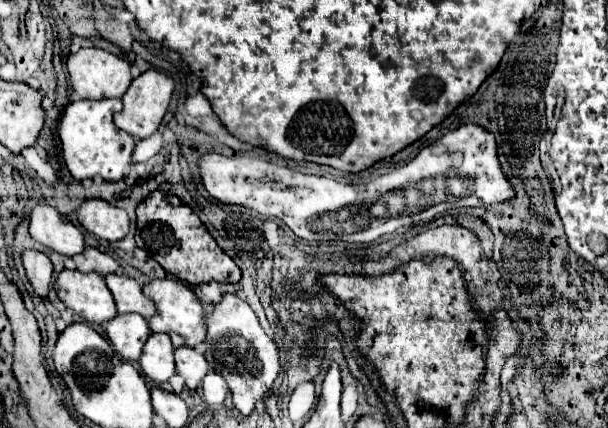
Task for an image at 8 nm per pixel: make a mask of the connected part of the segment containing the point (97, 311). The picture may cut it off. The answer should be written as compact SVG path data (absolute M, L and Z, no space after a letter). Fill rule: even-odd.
M63 270L57 280L55 280L55 290L57 290L57 296L59 300L71 308L73 312L77 312L81 318L85 318L87 322L93 322L93 324L105 324L109 322L113 316L117 316L117 310L115 310L115 304L113 304L113 296L105 284L105 280L95 274L95 272L89 272L89 274L83 274L79 270Z

